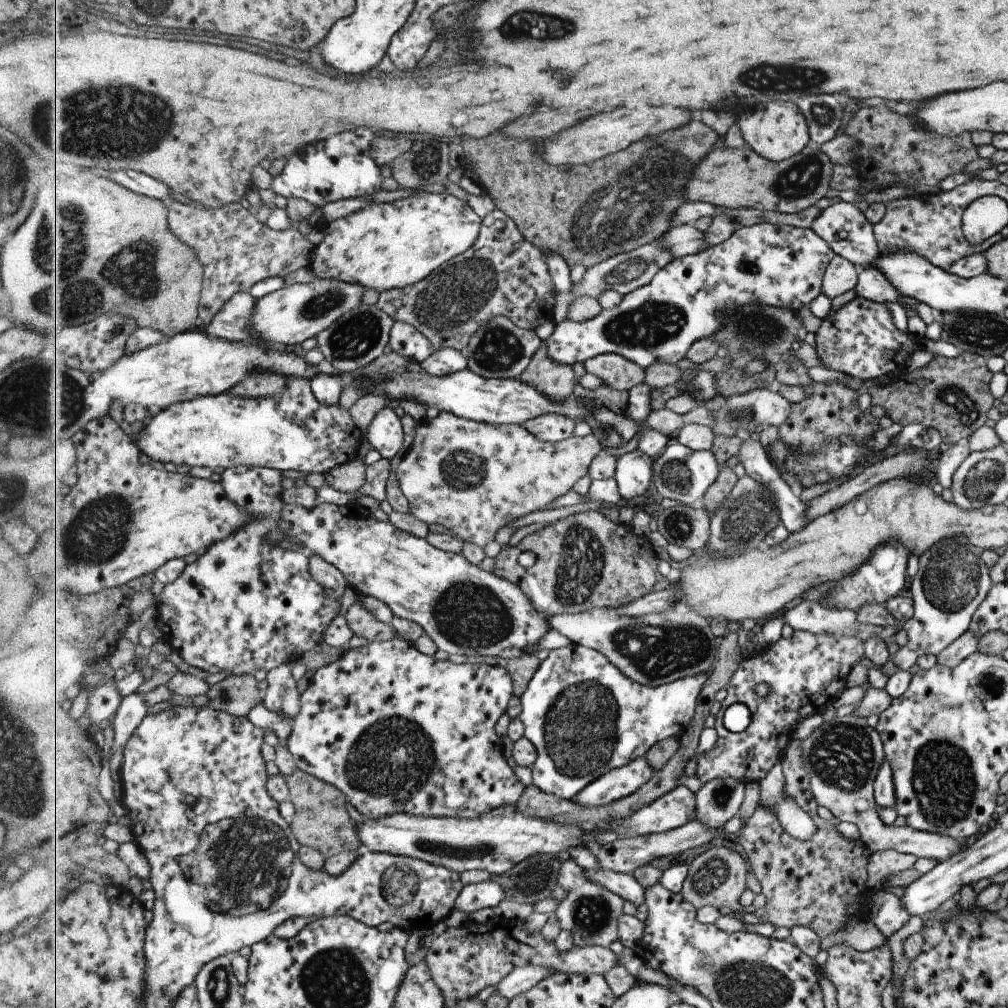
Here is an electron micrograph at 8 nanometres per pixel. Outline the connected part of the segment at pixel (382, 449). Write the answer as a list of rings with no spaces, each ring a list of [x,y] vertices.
[[[387,407],[375,416],[366,434],[370,444],[389,461],[403,448],[403,424],[395,408]]]

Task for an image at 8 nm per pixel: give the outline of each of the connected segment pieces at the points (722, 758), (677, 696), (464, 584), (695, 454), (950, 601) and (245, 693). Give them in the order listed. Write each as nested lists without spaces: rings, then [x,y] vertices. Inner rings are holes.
[[[797,630],[790,638],[781,638],[779,642],[767,646],[765,650],[755,651],[749,658],[744,658],[733,679],[729,682],[726,689],[728,695],[721,702],[719,714],[716,716],[716,727],[719,730],[717,745],[715,749],[697,755],[697,778],[703,784],[716,779],[727,778],[742,781],[745,785],[763,781],[790,748],[794,740],[795,726],[813,714],[820,714],[829,704],[833,703],[843,690],[846,690],[847,672],[853,668],[853,664],[857,664],[861,660],[861,656],[863,656],[863,646],[859,644],[859,638],[812,634],[811,632]],[[763,682],[771,686],[771,694],[767,698],[761,698],[757,694],[757,686]],[[735,703],[746,703],[752,709],[752,721],[749,728],[738,734],[727,730],[723,720],[726,710]]]
[[[572,643],[559,649],[554,649],[548,654],[548,657],[542,662],[540,671],[529,684],[528,691],[520,698],[522,712],[519,718],[524,721],[526,729],[526,738],[529,738],[538,751],[538,758],[533,766],[533,784],[545,793],[557,796],[564,800],[573,800],[581,791],[584,791],[589,784],[595,780],[601,779],[605,774],[612,772],[614,769],[625,767],[635,760],[644,758],[658,743],[672,737],[681,737],[688,730],[693,719],[696,718],[696,708],[700,703],[700,696],[703,694],[705,684],[708,684],[710,674],[697,674],[689,676],[673,683],[663,684],[662,686],[643,685],[623,672],[609,660],[604,653],[599,650],[585,647],[581,644]]]
[[[332,503],[321,504],[320,506],[315,506],[313,509],[309,509],[303,506],[286,504],[278,529],[286,534],[285,538],[288,540],[295,542],[295,544],[305,546],[305,548],[309,548],[311,555],[319,556],[329,562],[329,564],[333,564],[335,568],[339,568],[345,578],[347,578],[348,584],[352,589],[359,590],[365,597],[375,596],[377,600],[387,604],[387,606],[393,610],[395,616],[419,624],[423,630],[425,630],[425,633],[431,636],[431,639],[437,644],[438,648],[451,656],[469,656],[469,658],[471,658],[471,656],[497,656],[509,661],[511,658],[520,658],[521,656],[525,656],[525,654],[533,653],[535,644],[537,644],[541,638],[544,638],[549,630],[552,630],[548,616],[541,613],[539,609],[533,606],[533,602],[529,600],[519,585],[513,584],[512,581],[504,577],[497,576],[493,571],[485,572],[485,570],[481,570],[479,566],[472,564],[463,554],[440,550],[432,546],[426,539],[415,537],[411,533],[401,531],[396,525],[393,525],[389,519],[386,521],[377,520],[372,513],[365,512],[356,505],[338,506]]]
[[[669,444],[654,460],[653,482],[664,498],[679,501],[684,505],[699,506],[709,488],[719,479],[721,466],[709,450],[695,451],[683,444]]]
[[[948,535],[917,556],[919,566],[909,586],[912,614],[909,618],[911,625],[905,630],[907,642],[890,656],[898,670],[909,671],[919,656],[937,655],[967,631],[971,614],[977,610],[992,586],[988,567],[980,560],[982,551],[972,546],[965,536]]]
[[[233,675],[211,685],[206,695],[210,700],[209,707],[247,717],[253,708],[263,702],[263,693],[255,676]]]

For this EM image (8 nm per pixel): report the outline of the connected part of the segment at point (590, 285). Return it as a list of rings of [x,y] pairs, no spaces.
[[[660,240],[648,243],[639,249],[635,249],[629,253],[615,256],[607,261],[601,262],[596,266],[588,268],[585,277],[581,280],[581,284],[574,284],[573,299],[581,298],[581,296],[593,296],[599,299],[599,296],[605,290],[615,290],[621,295],[629,295],[631,292],[637,291],[640,287],[648,286],[656,275],[668,267],[677,256],[673,254],[673,250],[663,248]]]

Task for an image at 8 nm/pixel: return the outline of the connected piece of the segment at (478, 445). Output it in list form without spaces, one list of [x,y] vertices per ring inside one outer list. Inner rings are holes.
[[[439,411],[438,416],[418,423],[410,448],[395,470],[399,488],[409,500],[410,513],[418,520],[441,525],[461,539],[485,548],[495,534],[514,520],[536,510],[547,510],[559,496],[589,475],[593,460],[602,452],[602,442],[591,433],[585,437],[571,436],[559,443],[540,440],[522,425],[495,425]]]

